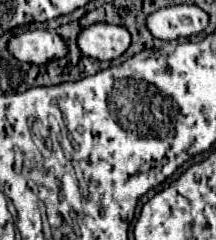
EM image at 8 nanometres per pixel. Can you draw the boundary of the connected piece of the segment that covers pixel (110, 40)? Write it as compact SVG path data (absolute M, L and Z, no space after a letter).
M93 23L81 29L77 37L77 45L83 55L99 59L99 61L113 61L125 53L131 43L131 35L121 25L109 23Z

